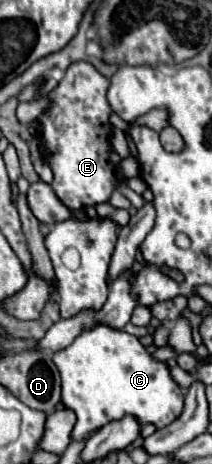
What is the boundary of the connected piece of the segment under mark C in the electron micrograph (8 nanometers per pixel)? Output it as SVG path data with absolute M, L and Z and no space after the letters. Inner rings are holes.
M97 325L93 331L83 331L69 347L53 353L53 361L63 379L61 401L77 417L71 431L77 441L121 415L137 415L143 425L153 423L161 429L183 411L183 391L171 379L169 367L155 361L135 335Z

